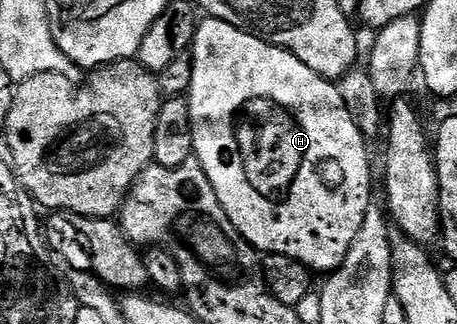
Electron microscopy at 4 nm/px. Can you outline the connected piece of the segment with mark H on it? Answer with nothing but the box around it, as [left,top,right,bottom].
[188,17,372,272]

